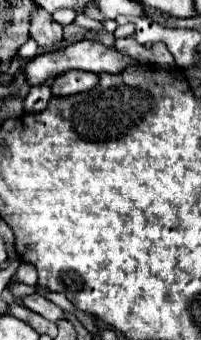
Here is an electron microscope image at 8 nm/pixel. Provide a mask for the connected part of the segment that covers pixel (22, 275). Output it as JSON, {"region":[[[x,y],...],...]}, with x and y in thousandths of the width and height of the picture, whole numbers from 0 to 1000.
{"region":[[[109,774],[100,791],[80,797],[80,821],[90,832],[119,832],[119,838],[179,838],[179,785],[149,774]]]}

